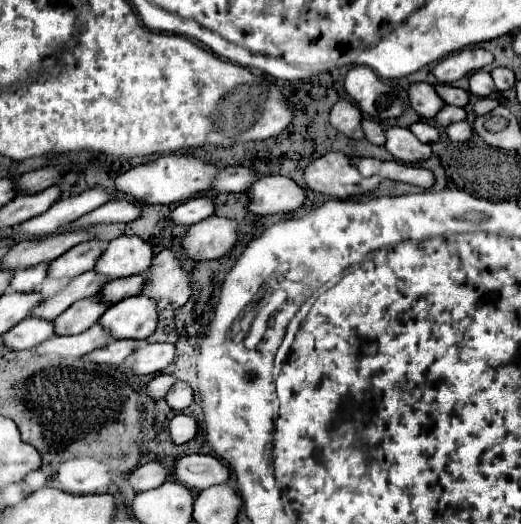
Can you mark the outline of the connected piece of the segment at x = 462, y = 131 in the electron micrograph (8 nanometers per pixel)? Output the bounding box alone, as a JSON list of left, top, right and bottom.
[447,122,473,142]

